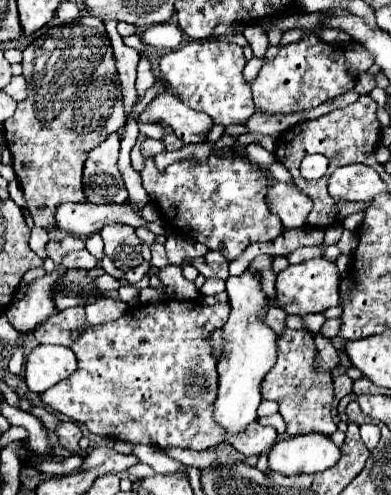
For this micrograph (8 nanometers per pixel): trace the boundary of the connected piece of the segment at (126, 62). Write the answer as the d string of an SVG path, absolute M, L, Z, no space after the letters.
M107 20L105 22L111 46L113 46L113 54L115 54L115 66L119 72L119 82L123 86L123 104L125 104L125 112L129 116L131 106L135 104L135 72L137 72L137 64L139 64L139 52L125 46L123 38L117 32L117 22L115 20Z

